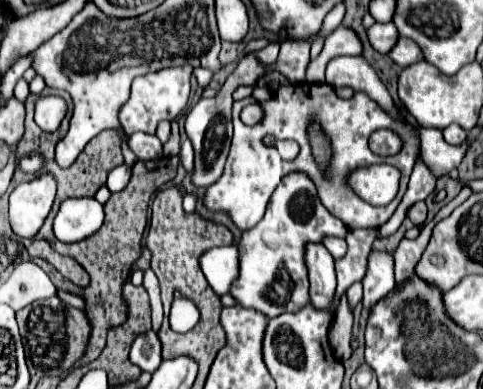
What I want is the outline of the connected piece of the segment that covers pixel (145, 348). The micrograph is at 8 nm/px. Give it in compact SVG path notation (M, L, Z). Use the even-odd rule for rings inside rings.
M146 331L144 335L138 335L136 341L132 343L130 349L130 361L134 365L138 365L142 371L154 373L156 367L162 363L162 345L158 341L158 333L156 331Z

